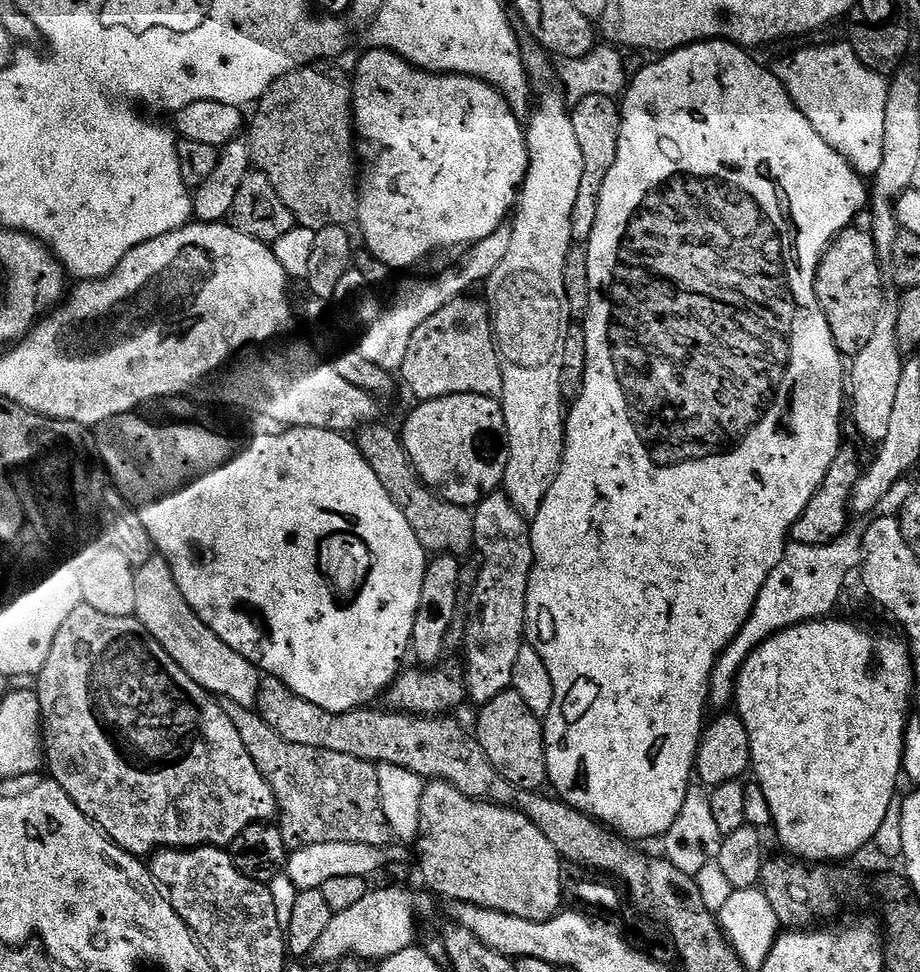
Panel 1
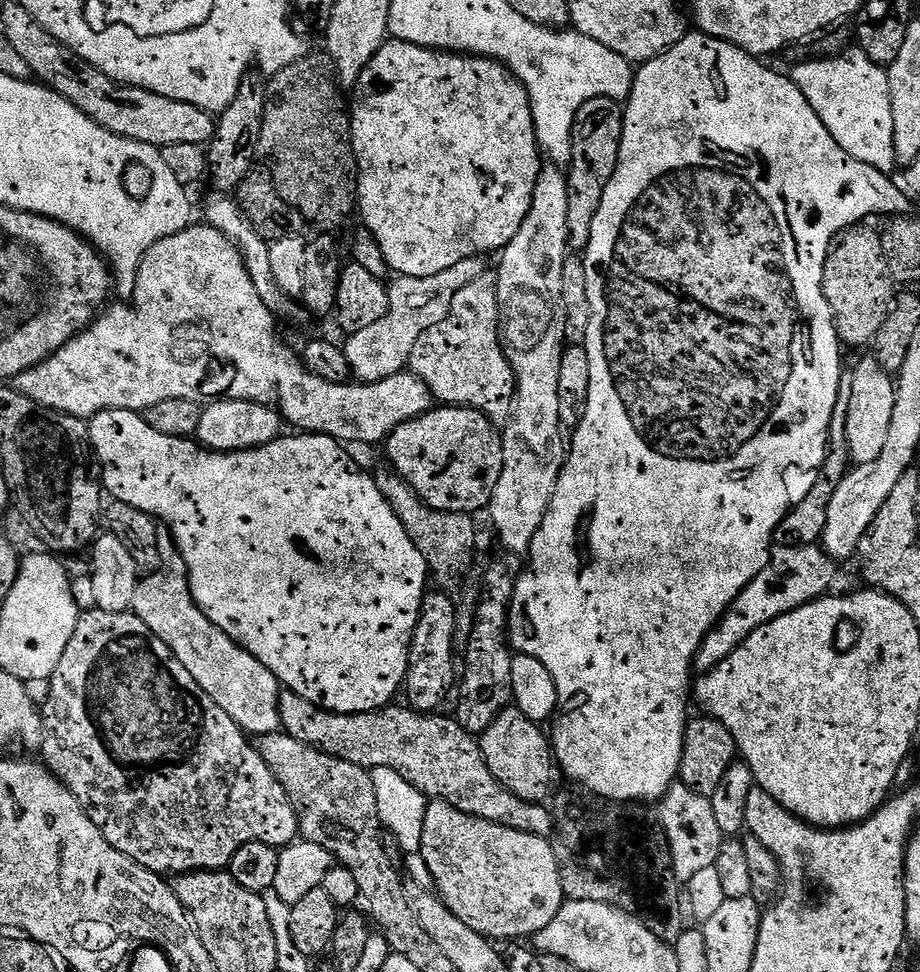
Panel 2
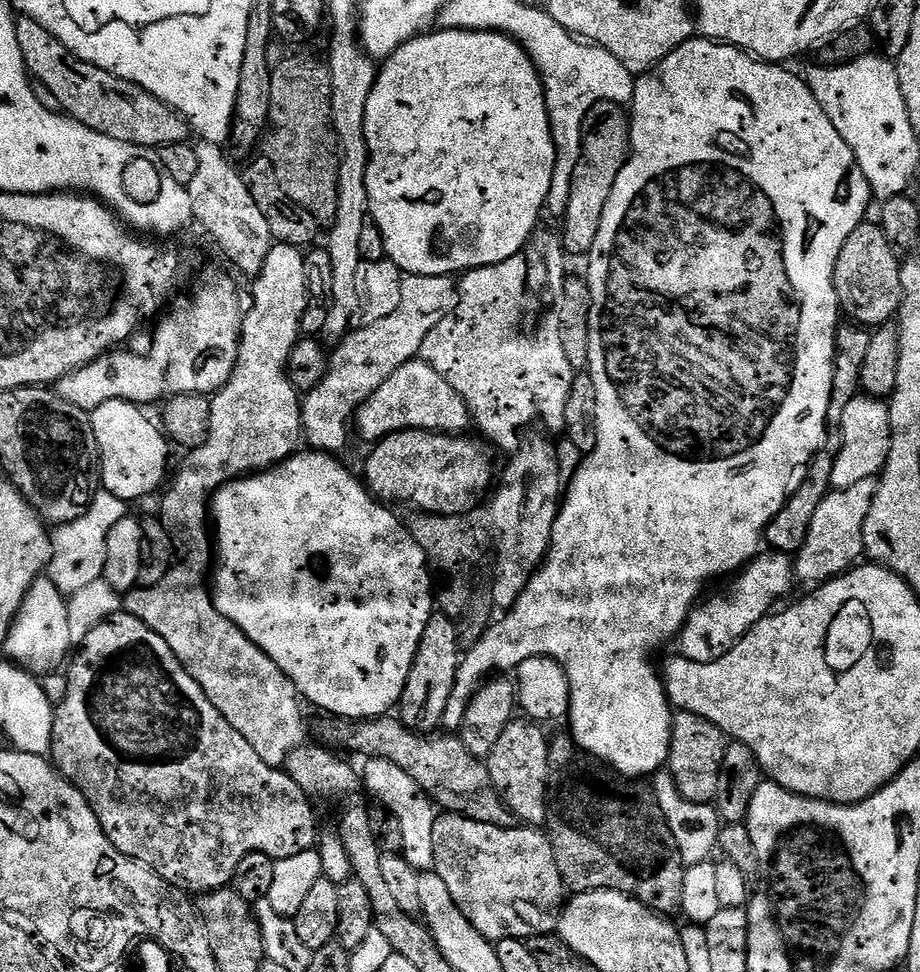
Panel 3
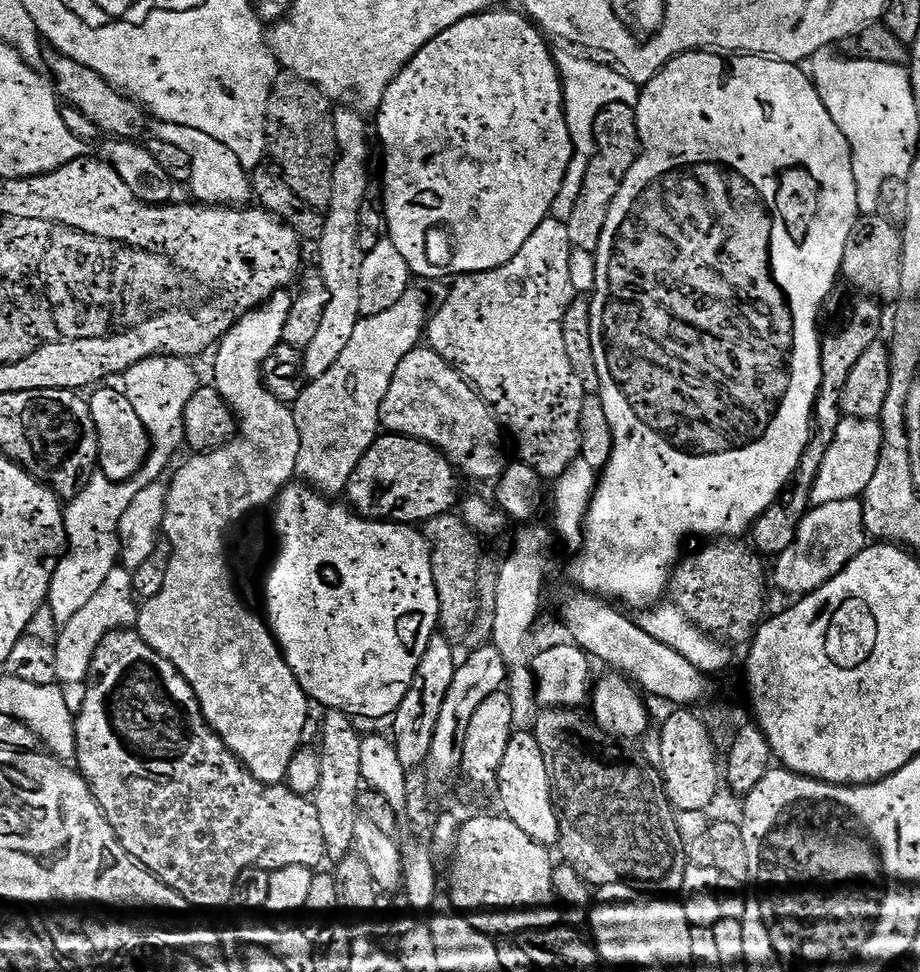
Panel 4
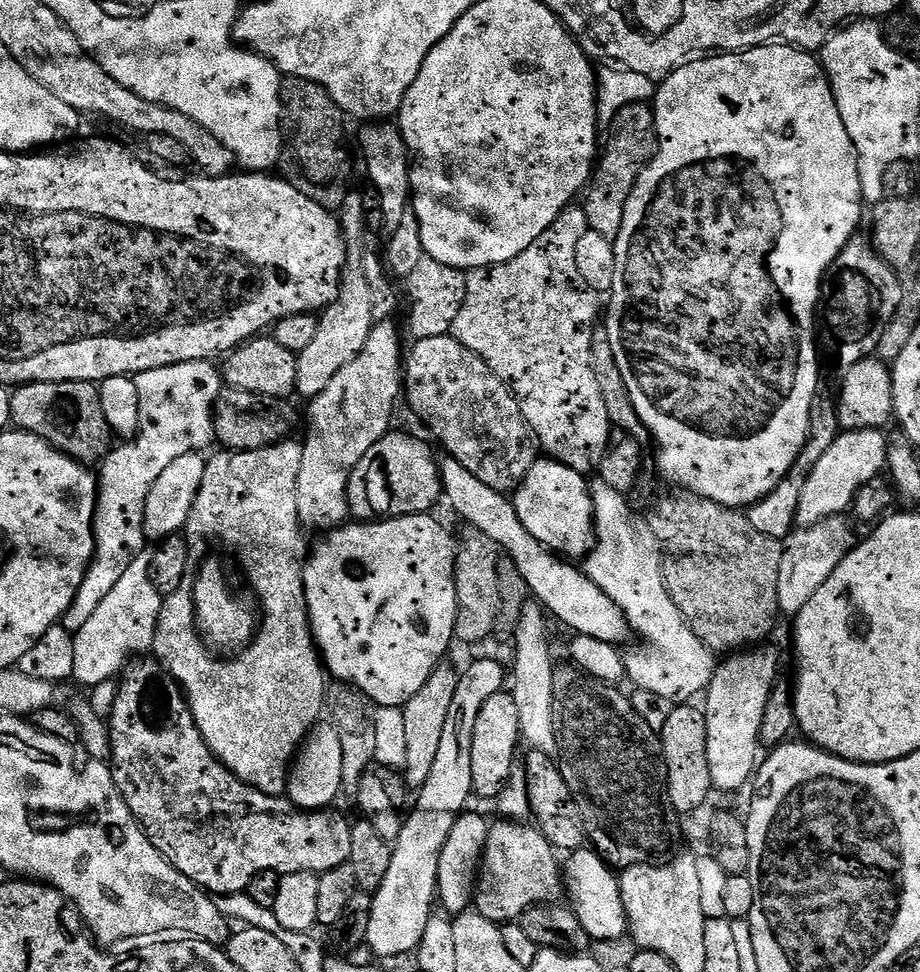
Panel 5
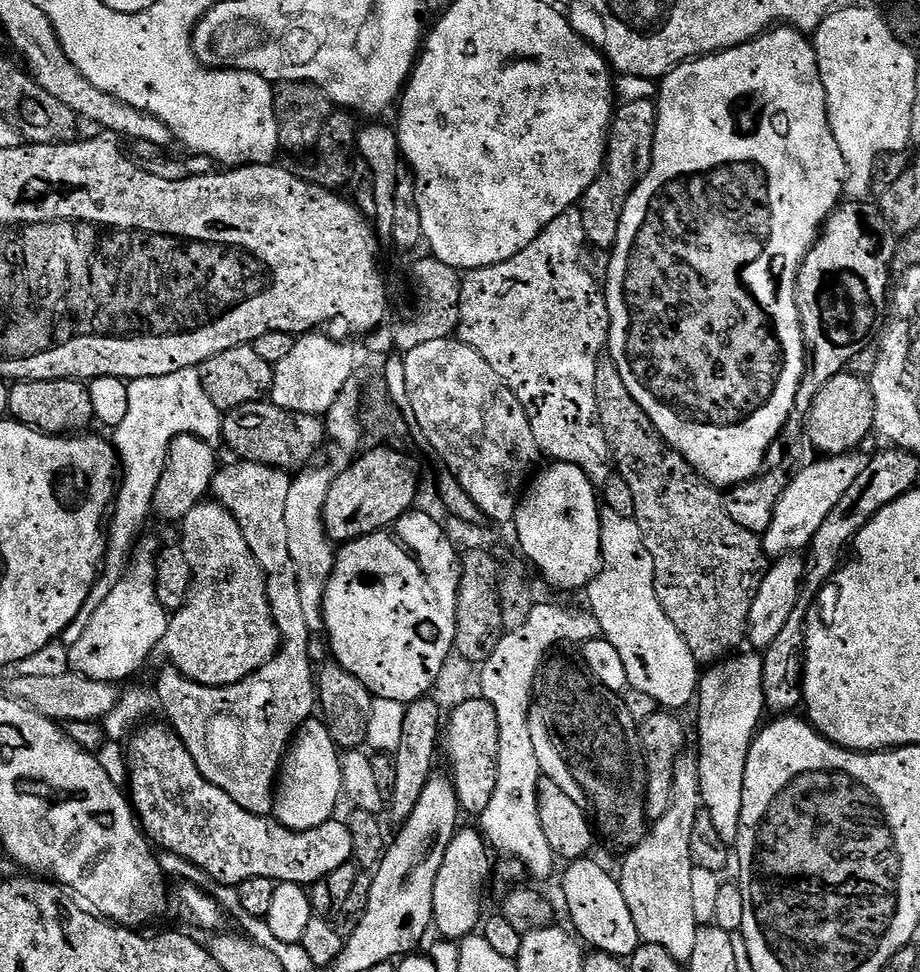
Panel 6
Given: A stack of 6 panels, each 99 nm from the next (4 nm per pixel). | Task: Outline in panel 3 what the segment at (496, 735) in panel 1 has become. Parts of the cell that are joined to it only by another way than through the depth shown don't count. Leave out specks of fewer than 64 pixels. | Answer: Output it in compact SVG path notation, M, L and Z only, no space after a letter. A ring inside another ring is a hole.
M513 718L499 735L493 752L487 756L486 763L496 793L504 805L511 810L517 821L528 826L540 826L548 818L548 753L549 737L539 723L527 718Z

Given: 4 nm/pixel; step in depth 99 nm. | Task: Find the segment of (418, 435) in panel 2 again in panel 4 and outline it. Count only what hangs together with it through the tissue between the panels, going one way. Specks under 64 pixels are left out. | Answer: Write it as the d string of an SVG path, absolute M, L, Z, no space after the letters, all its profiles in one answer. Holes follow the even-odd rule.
M381 434L350 478L347 503L367 519L416 526L457 507L462 496L459 479L456 465L432 444L412 436Z

